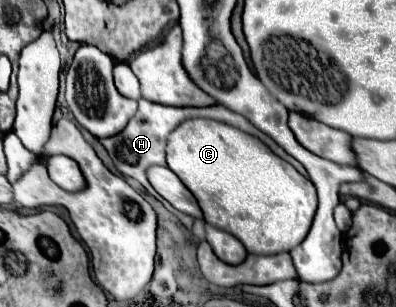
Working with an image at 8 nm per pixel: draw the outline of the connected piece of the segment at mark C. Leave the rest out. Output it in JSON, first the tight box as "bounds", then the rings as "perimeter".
{"bounds":[167,118,317,254],"perimeter":[[[193,118],[181,122],[167,138],[167,166],[197,198],[205,222],[239,238],[249,254],[279,254],[299,246],[317,210],[317,192],[309,178],[301,176],[289,162],[275,156],[261,140],[217,120]]]}

